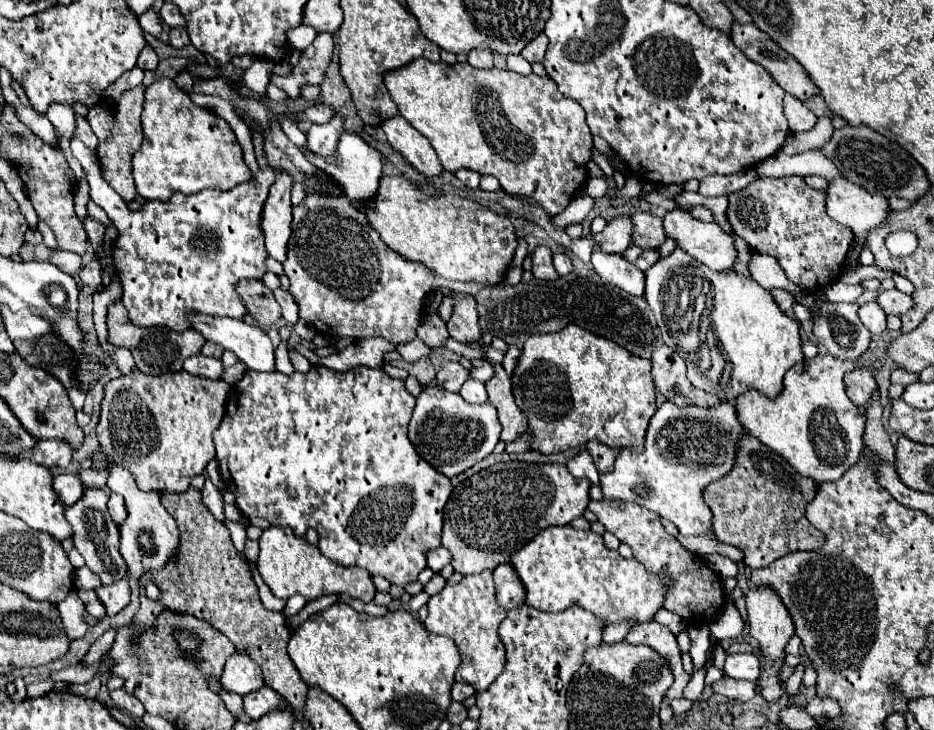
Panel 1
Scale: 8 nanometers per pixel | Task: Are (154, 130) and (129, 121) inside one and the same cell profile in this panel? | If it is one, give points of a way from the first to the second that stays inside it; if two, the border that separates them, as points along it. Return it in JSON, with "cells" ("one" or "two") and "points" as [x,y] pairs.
{"cells":"two","points":[[138,194],[133,177],[132,158],[133,155],[141,148],[141,145],[143,144],[144,133],[140,116],[143,112],[144,94],[146,88]]}

